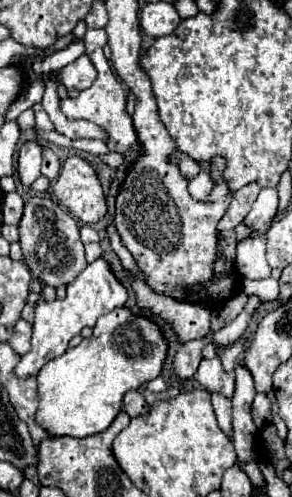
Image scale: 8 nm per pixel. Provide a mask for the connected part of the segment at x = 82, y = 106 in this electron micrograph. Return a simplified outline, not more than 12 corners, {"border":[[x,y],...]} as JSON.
{"border":[[88,30],[98,76],[60,102],[70,118],[106,130],[110,152],[138,150],[124,84],[104,58],[106,32]]}

